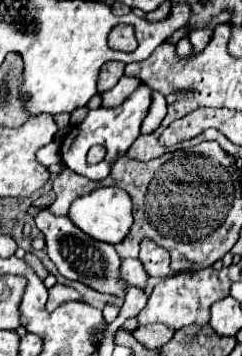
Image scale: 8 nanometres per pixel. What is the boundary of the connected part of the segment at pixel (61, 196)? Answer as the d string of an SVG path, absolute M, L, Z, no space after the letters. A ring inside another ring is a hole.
M62 169L60 175L52 181L52 189L56 193L56 201L50 205L52 213L66 215L70 209L70 201L78 195L86 195L90 191L90 181L70 169Z

